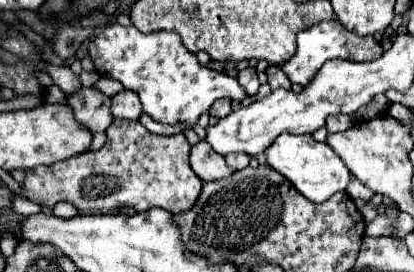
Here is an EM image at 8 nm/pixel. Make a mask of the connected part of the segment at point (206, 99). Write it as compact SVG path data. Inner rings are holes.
M118 23L106 25L100 35L96 35L88 45L88 55L94 61L94 67L100 75L120 81L126 89L138 93L144 113L154 117L160 123L186 123L196 125L198 117L210 109L216 99L228 97L232 101L252 101L254 97L246 95L238 79L218 73L214 69L202 67L196 61L196 55L190 53L176 33L172 31L154 31L142 33L138 29L122 27Z

